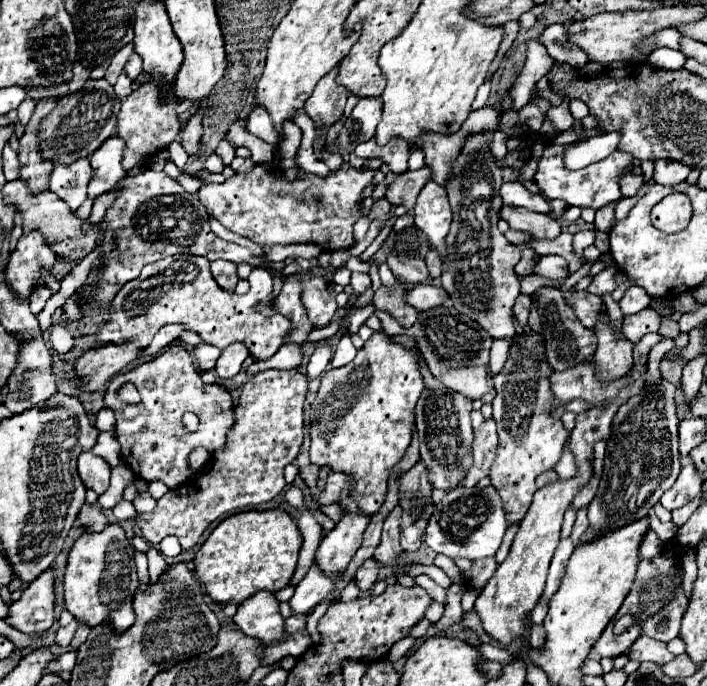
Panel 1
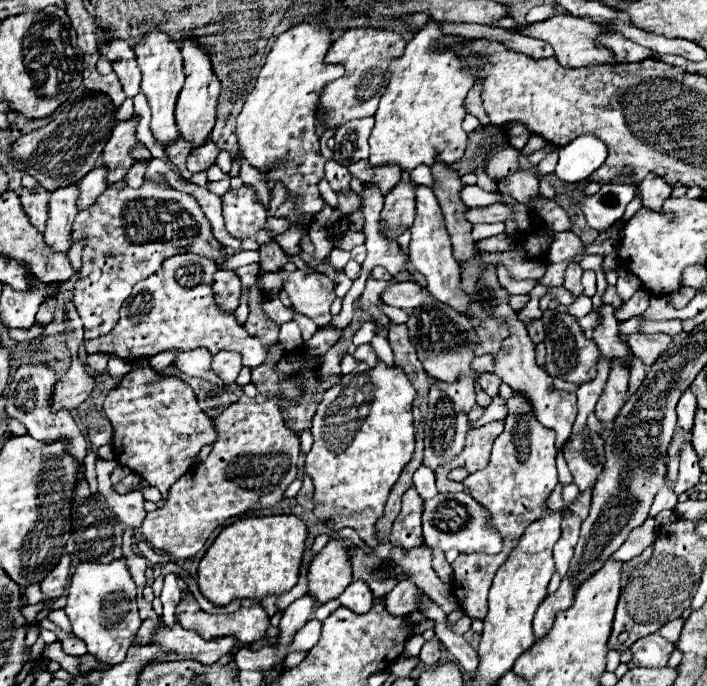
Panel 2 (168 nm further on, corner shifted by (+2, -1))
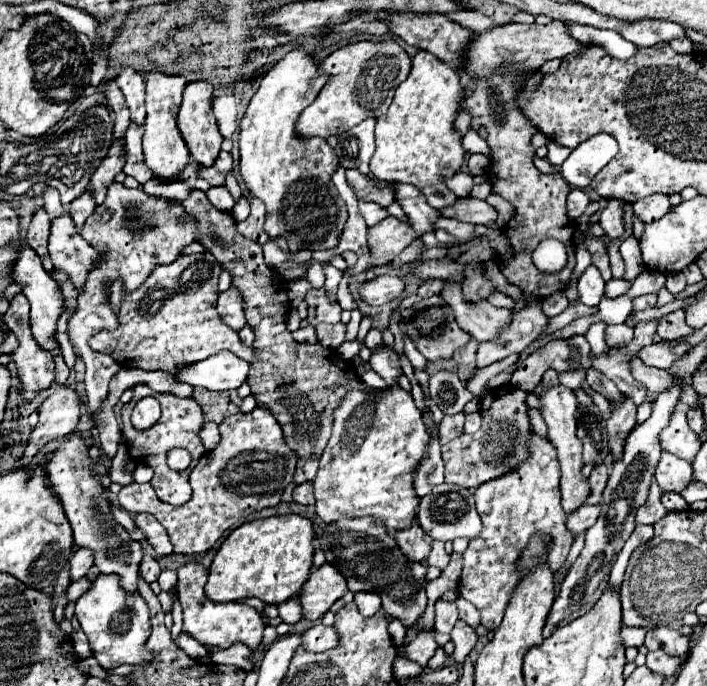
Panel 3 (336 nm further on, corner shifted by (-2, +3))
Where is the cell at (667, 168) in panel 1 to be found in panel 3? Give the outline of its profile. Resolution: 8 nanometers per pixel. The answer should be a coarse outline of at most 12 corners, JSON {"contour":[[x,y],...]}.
{"contour":[[650,194],[632,204],[642,222],[670,210],[668,194]]}

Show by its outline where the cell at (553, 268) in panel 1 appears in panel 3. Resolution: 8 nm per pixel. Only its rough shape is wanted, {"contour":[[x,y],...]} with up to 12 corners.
{"contour":[[588,266],[578,280],[580,302],[598,306],[604,280],[596,266]]}

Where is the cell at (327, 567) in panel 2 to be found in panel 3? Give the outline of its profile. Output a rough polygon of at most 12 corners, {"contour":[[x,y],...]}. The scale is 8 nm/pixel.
{"contour":[[330,562],[314,568],[300,590],[304,618],[322,618],[346,592]]}

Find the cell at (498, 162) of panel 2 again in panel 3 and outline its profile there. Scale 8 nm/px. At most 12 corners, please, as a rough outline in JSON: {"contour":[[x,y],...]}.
{"contour":[[474,128],[464,134],[464,150],[490,156],[486,140]]}

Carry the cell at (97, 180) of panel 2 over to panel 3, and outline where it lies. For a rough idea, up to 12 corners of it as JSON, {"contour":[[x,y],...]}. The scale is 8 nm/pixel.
{"contour":[[84,190],[72,204],[70,216],[78,230],[96,210],[94,194]]}

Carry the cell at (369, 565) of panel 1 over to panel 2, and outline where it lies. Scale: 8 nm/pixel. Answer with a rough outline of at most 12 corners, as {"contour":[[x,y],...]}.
{"contour":[[362,580],[352,582],[338,598],[356,614],[374,606]]}

